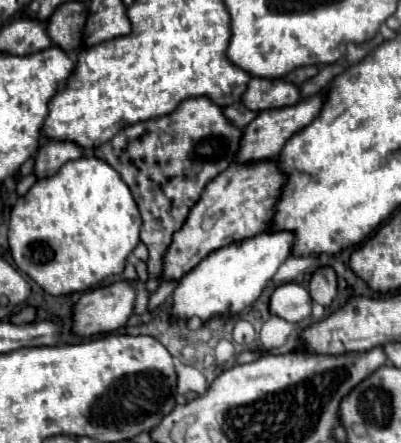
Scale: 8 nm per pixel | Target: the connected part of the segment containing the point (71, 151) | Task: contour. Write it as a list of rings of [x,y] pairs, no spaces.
[[[48,141],[44,143],[40,149],[38,149],[38,155],[36,155],[36,177],[38,179],[44,179],[44,177],[50,177],[52,173],[56,173],[66,161],[70,159],[80,159],[88,155],[88,151],[72,141]]]

